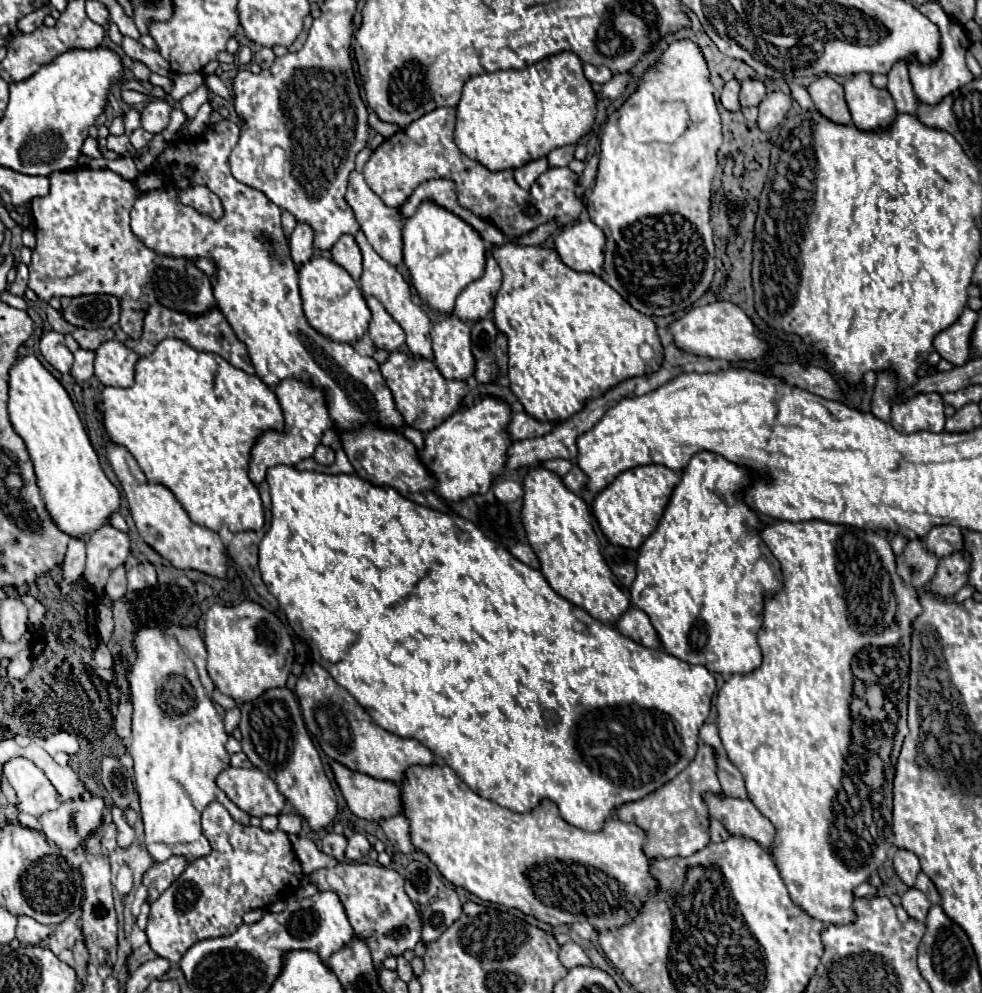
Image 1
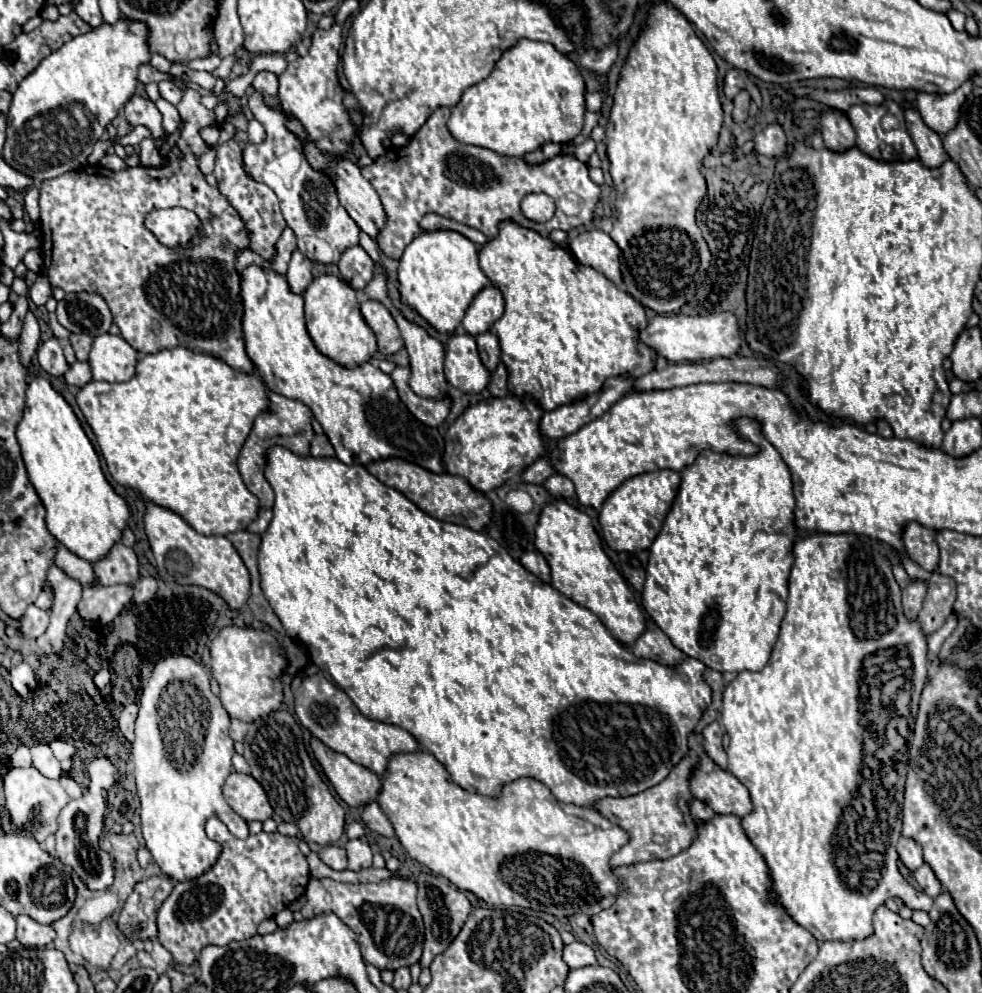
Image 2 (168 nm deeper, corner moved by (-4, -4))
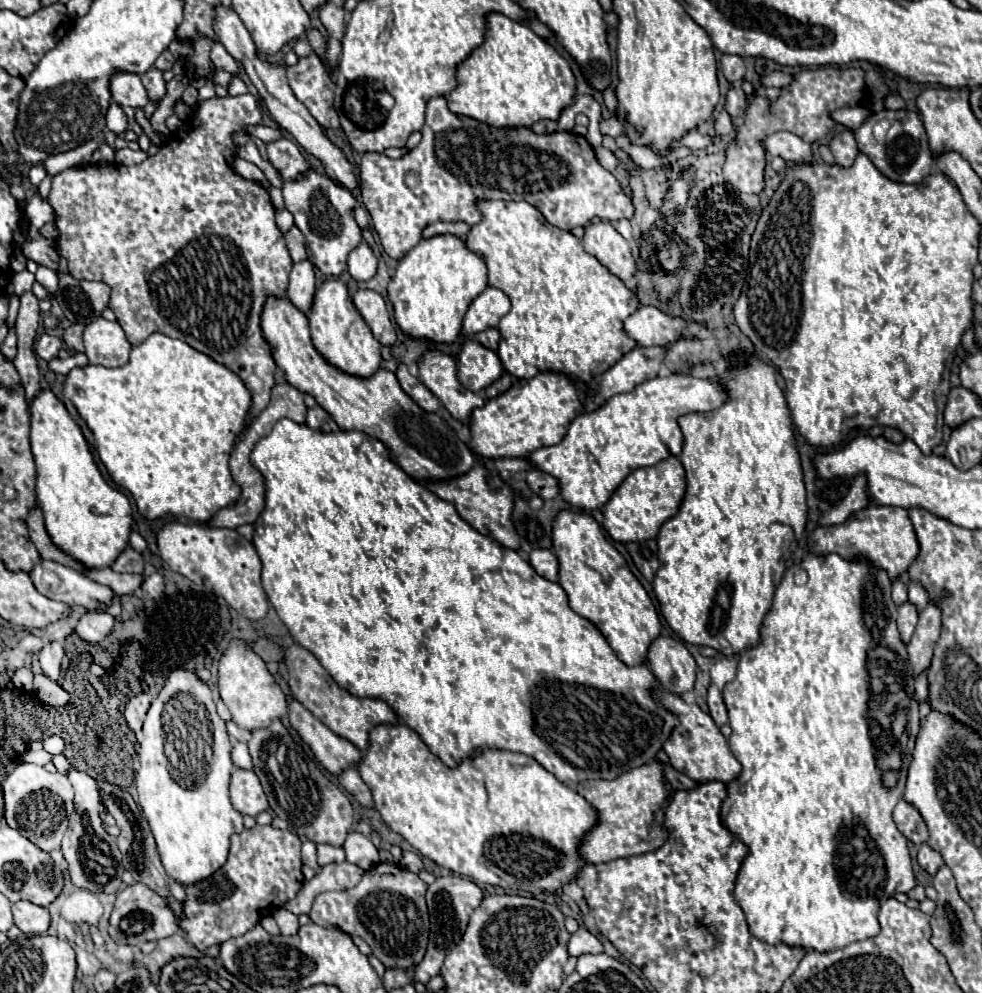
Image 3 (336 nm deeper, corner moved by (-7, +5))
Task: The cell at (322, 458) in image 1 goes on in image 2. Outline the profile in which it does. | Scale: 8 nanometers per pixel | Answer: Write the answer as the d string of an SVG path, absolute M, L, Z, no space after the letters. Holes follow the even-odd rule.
M316 434L310 442L310 454L312 456L334 456L334 448L324 434Z

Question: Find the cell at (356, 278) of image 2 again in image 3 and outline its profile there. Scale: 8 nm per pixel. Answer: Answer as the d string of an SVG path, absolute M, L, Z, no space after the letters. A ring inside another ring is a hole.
M361 241L349 253L347 265L349 265L349 273L355 281L369 281L377 273L377 257L365 241Z

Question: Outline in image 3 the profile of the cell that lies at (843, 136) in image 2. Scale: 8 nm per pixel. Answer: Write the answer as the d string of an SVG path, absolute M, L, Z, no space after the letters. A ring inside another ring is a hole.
M843 129L841 133L837 133L837 135L829 141L829 149L831 149L833 157L835 157L835 163L841 165L841 167L849 167L849 165L855 161L857 153L859 153L855 135L853 135L853 131L849 131L849 129Z

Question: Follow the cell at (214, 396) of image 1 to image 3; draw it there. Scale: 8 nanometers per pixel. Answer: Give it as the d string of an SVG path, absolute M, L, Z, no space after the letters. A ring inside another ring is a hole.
M153 333L131 351L131 361L117 369L87 365L73 369L65 381L65 397L73 401L87 427L93 431L101 461L113 481L131 491L139 511L147 519L183 517L199 523L211 521L217 511L237 503L241 487L233 483L229 453L245 429L251 411L251 393L239 375L189 347L181 339Z

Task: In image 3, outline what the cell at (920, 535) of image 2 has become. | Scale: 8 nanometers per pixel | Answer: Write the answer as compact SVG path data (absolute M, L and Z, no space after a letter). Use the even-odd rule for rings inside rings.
M865 507L849 517L845 525L829 525L829 527L817 527L809 537L809 549L819 555L827 553L839 553L845 559L851 559L853 555L861 555L875 563L877 567L887 569L889 577L895 579L903 571L911 567L911 563L917 559L919 543L917 535L913 531L913 523L909 519L909 513L901 507Z

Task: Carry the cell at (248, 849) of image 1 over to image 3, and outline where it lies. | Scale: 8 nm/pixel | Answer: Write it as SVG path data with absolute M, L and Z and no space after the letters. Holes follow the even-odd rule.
M255 825L253 829L235 833L227 863L211 877L185 885L187 899L183 901L177 921L183 937L199 951L205 951L211 945L221 945L231 937L245 935L265 915L273 915L297 895L303 887L301 867L301 839L293 831Z

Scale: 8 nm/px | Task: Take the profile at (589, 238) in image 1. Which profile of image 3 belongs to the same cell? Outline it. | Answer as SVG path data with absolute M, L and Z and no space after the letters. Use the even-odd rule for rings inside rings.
M591 223L585 227L581 239L585 251L599 259L613 275L627 281L635 273L635 259L631 255L629 243L613 229L611 223Z

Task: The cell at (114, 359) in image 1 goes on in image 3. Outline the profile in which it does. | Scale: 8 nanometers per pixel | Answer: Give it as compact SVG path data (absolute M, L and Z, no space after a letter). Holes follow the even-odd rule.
M103 317L95 319L85 327L83 333L85 355L91 365L121 367L129 361L131 343L117 321L107 321Z

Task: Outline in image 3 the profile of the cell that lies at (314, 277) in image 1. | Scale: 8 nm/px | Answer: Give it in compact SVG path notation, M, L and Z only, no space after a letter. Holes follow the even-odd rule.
M327 279L319 285L313 297L313 305L307 313L309 327L311 327L311 339L315 349L337 369L357 375L357 377L369 377L373 375L381 365L381 343L373 337L371 329L367 327L361 313L355 309L349 289L339 279Z

